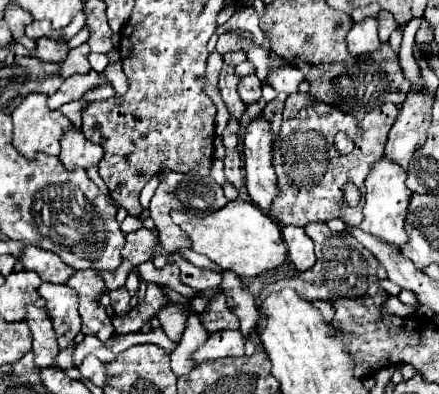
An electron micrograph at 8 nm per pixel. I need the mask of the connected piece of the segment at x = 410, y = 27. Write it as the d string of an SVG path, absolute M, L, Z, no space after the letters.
M413 18L403 28L403 38L399 51L399 63L405 77L410 80L411 87L423 84L421 70L413 56L413 45L416 32L418 31L423 18Z

